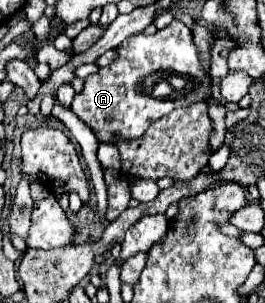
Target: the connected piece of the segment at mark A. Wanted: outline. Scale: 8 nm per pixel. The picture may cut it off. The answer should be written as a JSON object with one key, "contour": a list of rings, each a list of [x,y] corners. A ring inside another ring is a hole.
{"contour":[[[173,19],[151,37],[135,35],[125,39],[117,49],[117,59],[85,79],[83,91],[75,95],[71,105],[73,113],[105,143],[111,143],[113,133],[125,139],[141,137],[149,123],[177,107],[189,107],[211,95],[213,83],[201,69],[199,49],[195,47],[191,29],[179,19]]]}

